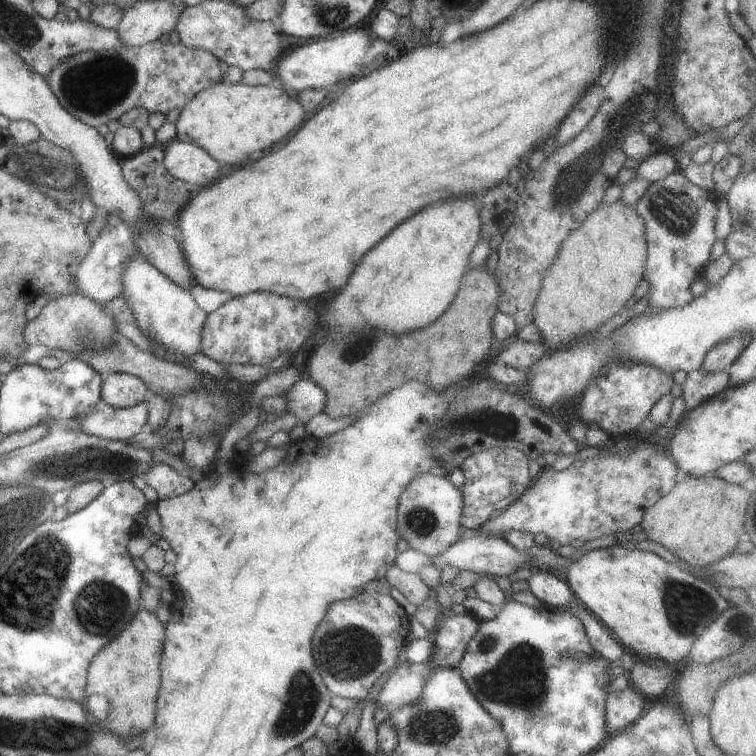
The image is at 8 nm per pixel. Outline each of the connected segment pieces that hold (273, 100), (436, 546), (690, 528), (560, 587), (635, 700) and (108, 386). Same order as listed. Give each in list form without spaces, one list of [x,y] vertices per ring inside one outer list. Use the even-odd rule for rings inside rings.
[[[219,81],[201,90],[180,110],[174,122],[175,138],[194,144],[205,150],[220,166],[243,164],[253,152],[263,152],[271,144],[281,142],[290,135],[305,119],[299,103],[284,93],[279,87],[268,85],[245,85],[241,82],[224,84]]]
[[[425,472],[411,478],[397,498],[396,531],[398,538],[407,542],[409,549],[425,556],[439,556],[462,537],[460,518],[462,511],[460,487],[455,487],[444,472]]]
[[[680,475],[675,486],[665,496],[661,496],[643,513],[639,526],[647,540],[657,542],[679,560],[690,566],[709,566],[734,551],[737,542],[745,538],[744,520],[752,491],[750,487],[731,484],[713,476]]]
[[[534,570],[526,582],[528,591],[541,603],[549,606],[564,606],[573,596],[564,578],[546,570]]]
[[[630,685],[624,690],[606,694],[603,718],[605,730],[609,736],[619,734],[621,730],[631,726],[641,716],[643,699],[642,694]]]
[[[111,373],[102,379],[101,401],[113,408],[139,404],[148,390],[144,380],[129,373]]]

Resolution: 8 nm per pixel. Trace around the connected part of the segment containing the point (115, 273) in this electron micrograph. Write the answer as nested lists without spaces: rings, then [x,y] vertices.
[[[108,214],[105,226],[101,228],[97,238],[90,244],[87,254],[79,262],[75,274],[73,274],[73,286],[77,288],[75,294],[85,294],[85,298],[95,300],[101,308],[119,294],[121,288],[121,272],[131,256],[131,252],[138,250],[133,242],[131,230],[113,214]]]

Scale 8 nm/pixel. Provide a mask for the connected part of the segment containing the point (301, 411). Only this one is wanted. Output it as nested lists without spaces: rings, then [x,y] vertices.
[[[300,377],[295,384],[283,392],[285,410],[295,416],[296,424],[303,426],[312,416],[321,412],[326,398],[323,390],[310,379]]]

